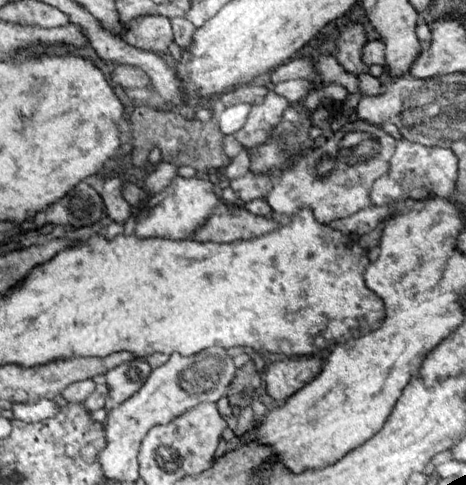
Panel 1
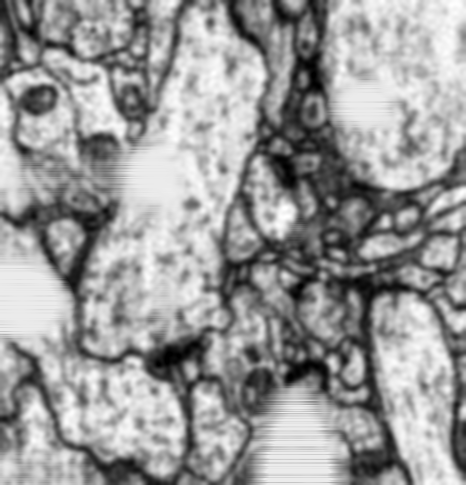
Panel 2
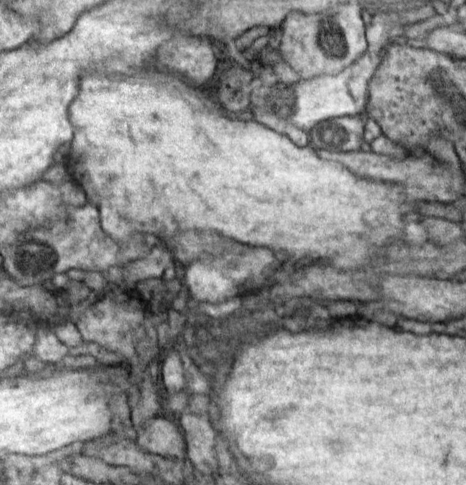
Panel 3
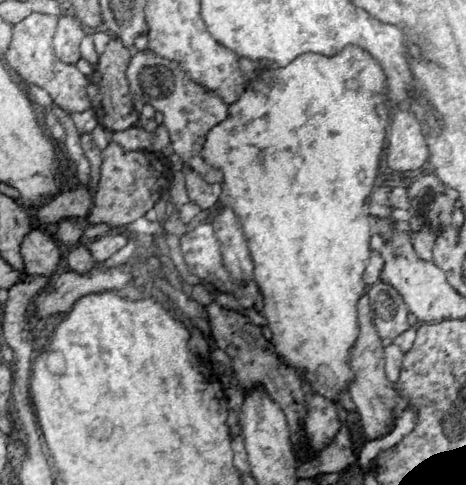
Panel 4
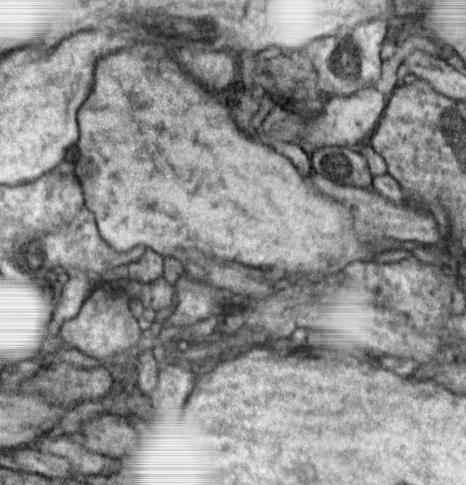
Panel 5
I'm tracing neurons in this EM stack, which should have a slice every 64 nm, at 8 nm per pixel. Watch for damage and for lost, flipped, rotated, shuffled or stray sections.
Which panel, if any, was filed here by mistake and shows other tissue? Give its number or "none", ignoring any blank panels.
none

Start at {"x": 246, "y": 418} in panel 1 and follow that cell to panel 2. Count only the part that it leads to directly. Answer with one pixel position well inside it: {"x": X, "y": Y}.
{"x": 51, "y": 181}

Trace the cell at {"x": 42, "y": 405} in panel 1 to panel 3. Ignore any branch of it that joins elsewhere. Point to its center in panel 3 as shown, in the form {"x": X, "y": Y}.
{"x": 444, "y": 153}

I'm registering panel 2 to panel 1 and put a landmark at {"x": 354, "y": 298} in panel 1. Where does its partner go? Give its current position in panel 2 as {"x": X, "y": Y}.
{"x": 120, "y": 334}

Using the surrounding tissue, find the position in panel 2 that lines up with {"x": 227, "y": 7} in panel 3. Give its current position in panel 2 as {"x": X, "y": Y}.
{"x": 6, "y": 206}

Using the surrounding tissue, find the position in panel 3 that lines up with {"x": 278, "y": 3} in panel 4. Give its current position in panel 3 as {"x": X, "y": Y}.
{"x": 11, "y": 119}

